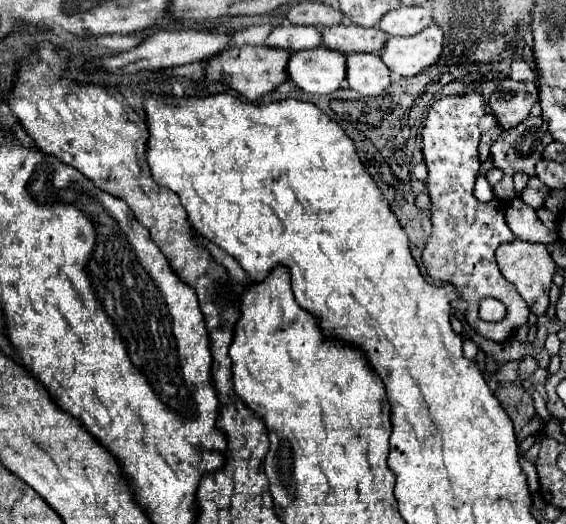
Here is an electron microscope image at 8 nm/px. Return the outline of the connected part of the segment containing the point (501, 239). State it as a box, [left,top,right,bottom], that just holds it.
[422,92,528,342]

